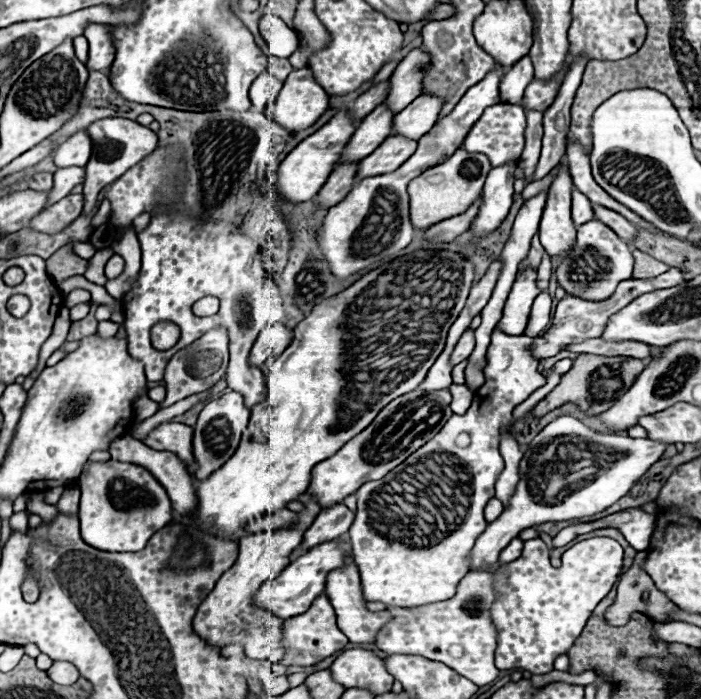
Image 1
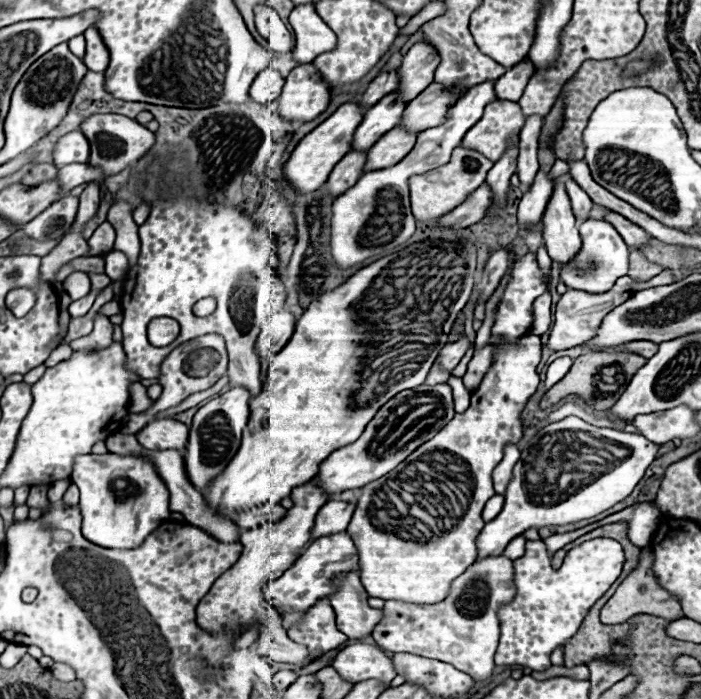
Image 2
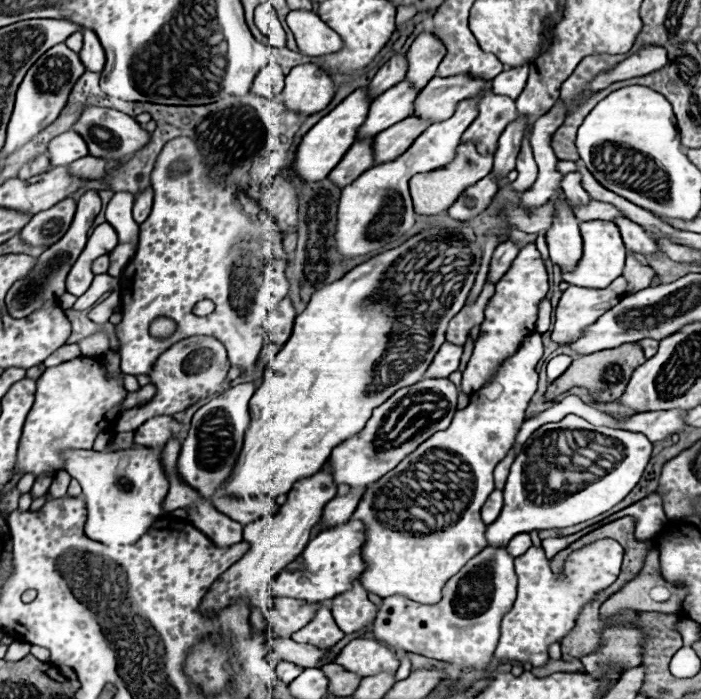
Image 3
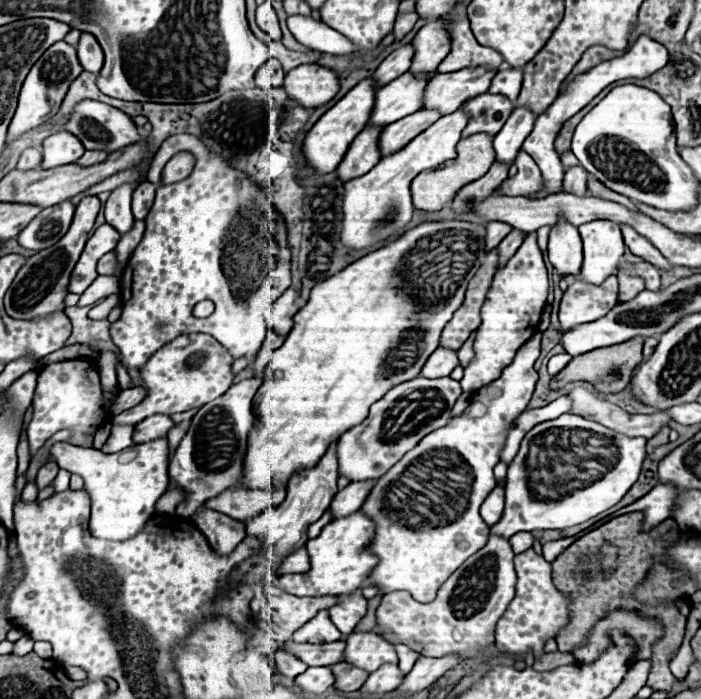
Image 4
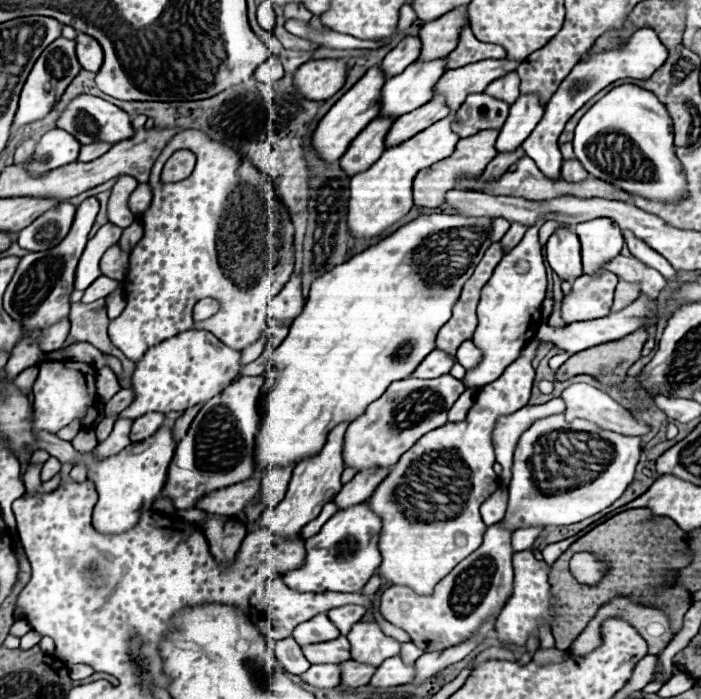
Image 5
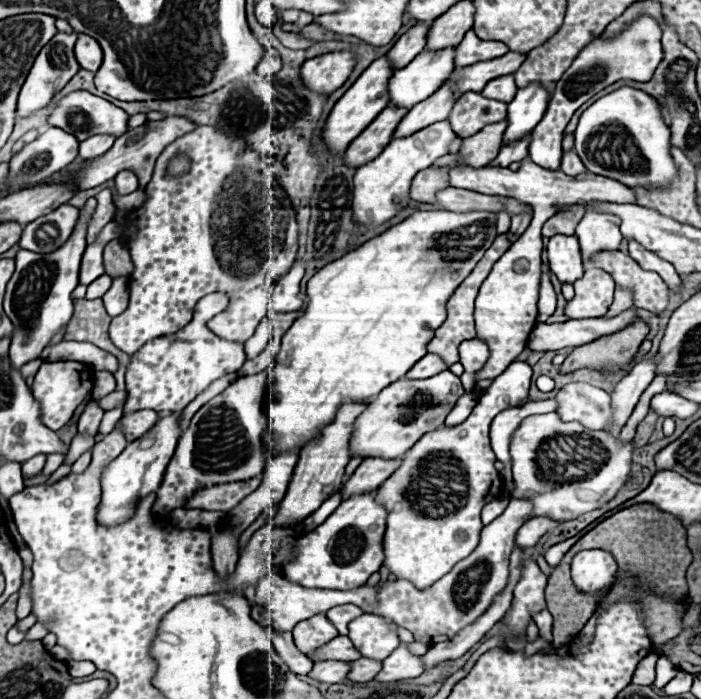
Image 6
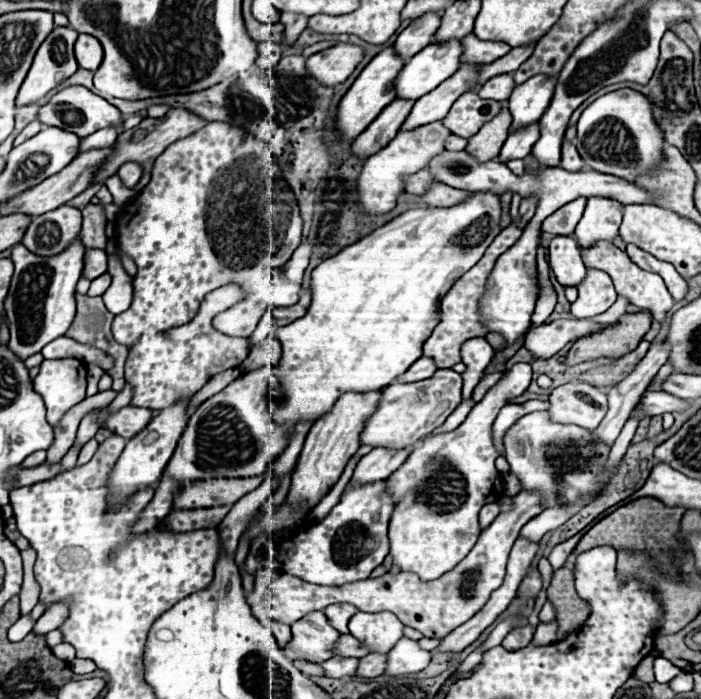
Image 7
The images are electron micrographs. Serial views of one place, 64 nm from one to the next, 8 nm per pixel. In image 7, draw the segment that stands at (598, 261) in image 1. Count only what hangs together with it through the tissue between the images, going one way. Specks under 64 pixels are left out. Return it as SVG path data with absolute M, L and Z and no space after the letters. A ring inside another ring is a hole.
M590 196L584 216L576 226L576 238L582 248L592 246L598 240L612 242L618 236L618 226L622 222L622 202L614 198Z

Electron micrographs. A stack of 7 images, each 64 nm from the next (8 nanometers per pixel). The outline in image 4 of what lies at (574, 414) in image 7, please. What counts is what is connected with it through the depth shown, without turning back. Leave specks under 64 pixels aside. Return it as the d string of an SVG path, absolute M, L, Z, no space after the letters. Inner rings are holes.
M584 386L574 388L568 398L572 400L572 414L586 416L590 414L602 426L626 434L626 436L642 436L652 438L660 432L662 426L668 426L672 418L666 412L658 414L628 414L620 406L608 402L598 390L590 390Z

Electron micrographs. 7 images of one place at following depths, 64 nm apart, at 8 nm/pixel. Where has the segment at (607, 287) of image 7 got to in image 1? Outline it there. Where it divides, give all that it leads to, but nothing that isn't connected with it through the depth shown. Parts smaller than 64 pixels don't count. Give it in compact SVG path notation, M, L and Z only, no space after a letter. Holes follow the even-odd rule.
M670 268L668 272L656 276L656 278L644 278L644 280L638 280L638 278L630 278L626 282L620 282L616 292L602 300L602 302L590 302L590 300L584 300L584 298L574 298L570 294L566 294L558 306L556 306L556 312L554 312L554 318L552 318L552 326L540 336L540 340L534 340L534 356L540 360L540 358L550 358L554 354L558 354L560 350L566 350L570 344L574 342L584 342L584 340L590 340L590 338L600 338L608 318L618 312L622 306L630 304L634 298L638 298L640 294L646 294L646 292L652 292L652 290L658 290L658 288L672 288L672 286L678 286L682 284L684 278L682 278L682 272L676 270L676 268Z

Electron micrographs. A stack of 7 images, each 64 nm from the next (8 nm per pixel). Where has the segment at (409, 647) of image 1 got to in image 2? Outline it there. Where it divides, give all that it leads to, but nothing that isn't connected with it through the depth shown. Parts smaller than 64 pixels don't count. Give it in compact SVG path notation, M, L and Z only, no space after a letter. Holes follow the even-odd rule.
M504 554L478 558L466 572L454 578L448 596L438 604L414 606L408 602L386 602L382 620L372 632L374 642L388 652L408 652L452 664L476 680L494 674L494 652L500 638L498 606L514 598L514 568Z

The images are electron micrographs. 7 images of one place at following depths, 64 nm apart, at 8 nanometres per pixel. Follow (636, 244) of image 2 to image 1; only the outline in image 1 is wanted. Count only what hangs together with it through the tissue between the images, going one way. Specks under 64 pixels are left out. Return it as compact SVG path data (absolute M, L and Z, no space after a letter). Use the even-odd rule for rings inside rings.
M594 206L594 214L596 214L596 218L600 222L604 222L606 226L610 226L626 242L630 238L634 238L634 234L638 234L638 228L632 222L628 222L624 216L620 216L618 212L614 212L614 210L608 210L604 206Z

